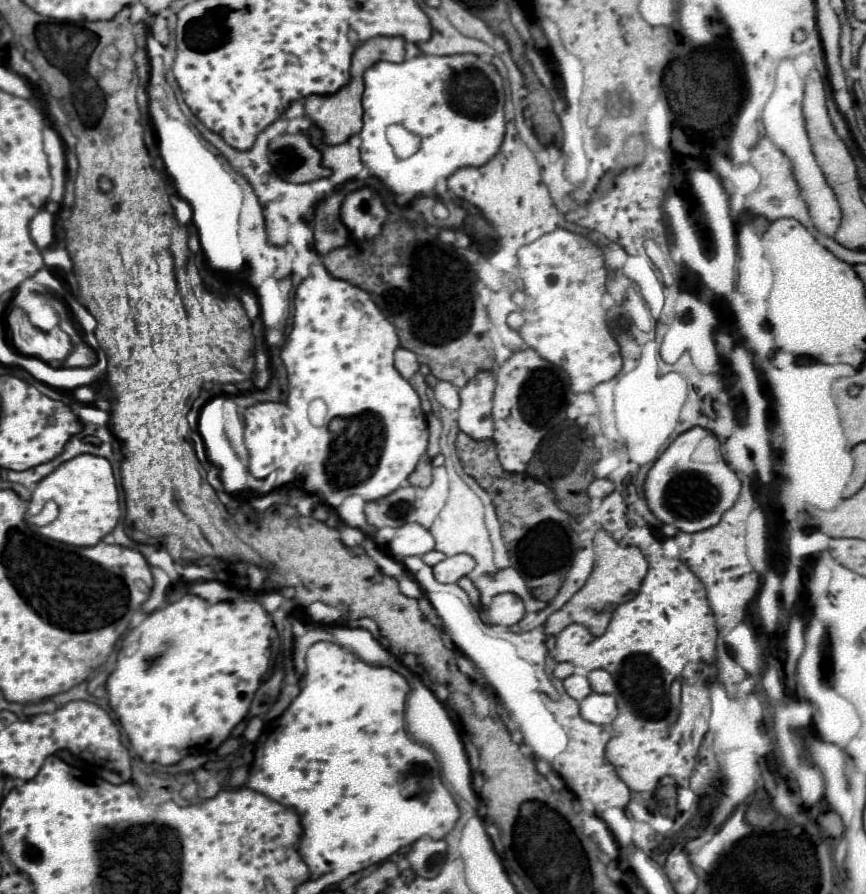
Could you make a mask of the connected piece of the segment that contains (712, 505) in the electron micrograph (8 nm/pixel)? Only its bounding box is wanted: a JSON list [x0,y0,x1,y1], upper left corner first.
[643,426,741,534]

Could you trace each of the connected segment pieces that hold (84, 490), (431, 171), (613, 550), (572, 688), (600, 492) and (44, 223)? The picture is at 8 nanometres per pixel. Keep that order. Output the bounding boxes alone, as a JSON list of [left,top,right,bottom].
[[27,454,121,546],[361,54,505,206],[543,530,647,636],[563,674,591,700],[587,480,615,498],[29,210,55,250]]

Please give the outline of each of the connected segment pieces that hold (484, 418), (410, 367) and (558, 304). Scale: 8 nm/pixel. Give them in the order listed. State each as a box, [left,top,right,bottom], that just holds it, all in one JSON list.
[[459,370,495,440],[395,348,419,380],[519,230,621,392]]

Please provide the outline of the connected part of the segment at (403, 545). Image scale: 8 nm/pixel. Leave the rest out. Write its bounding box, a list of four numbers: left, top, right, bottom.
[389,524,437,558]

